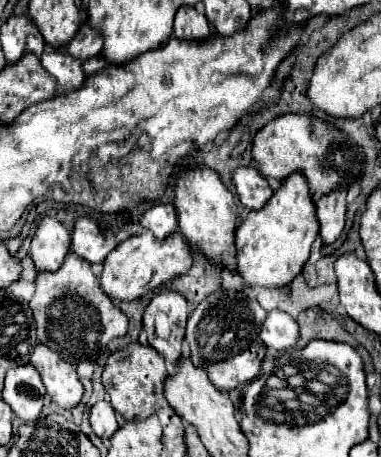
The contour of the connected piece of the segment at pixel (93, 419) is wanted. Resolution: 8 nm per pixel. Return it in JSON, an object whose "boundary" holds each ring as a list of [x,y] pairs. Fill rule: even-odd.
{"boundary":[[[104,400],[92,406],[92,410],[90,410],[90,424],[92,424],[94,434],[98,438],[102,438],[102,440],[108,440],[120,428],[120,424],[116,420],[116,412]]]}

